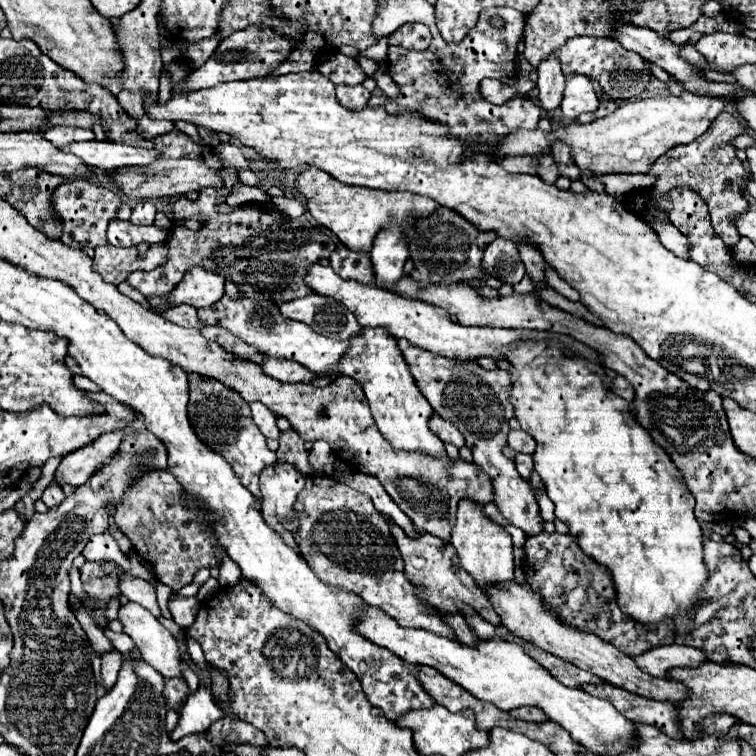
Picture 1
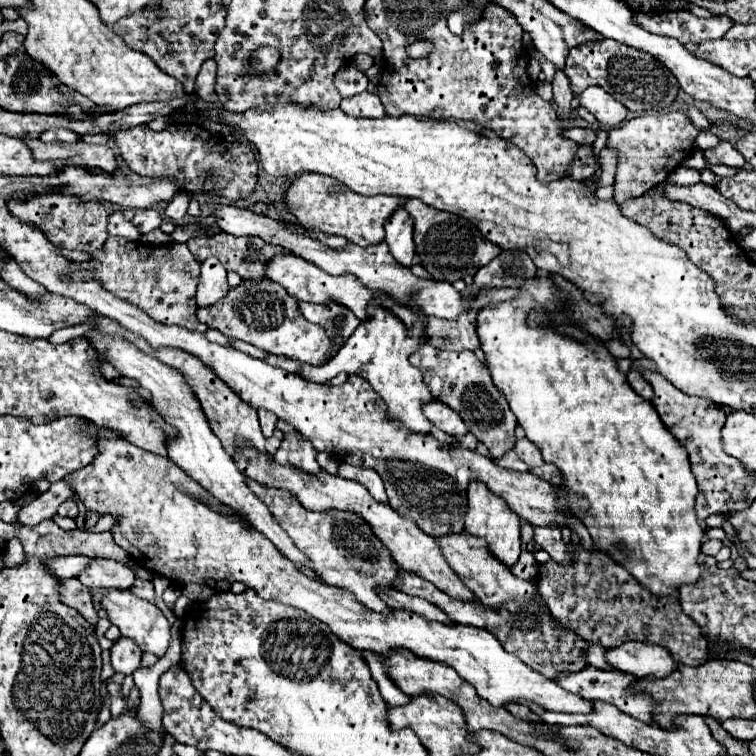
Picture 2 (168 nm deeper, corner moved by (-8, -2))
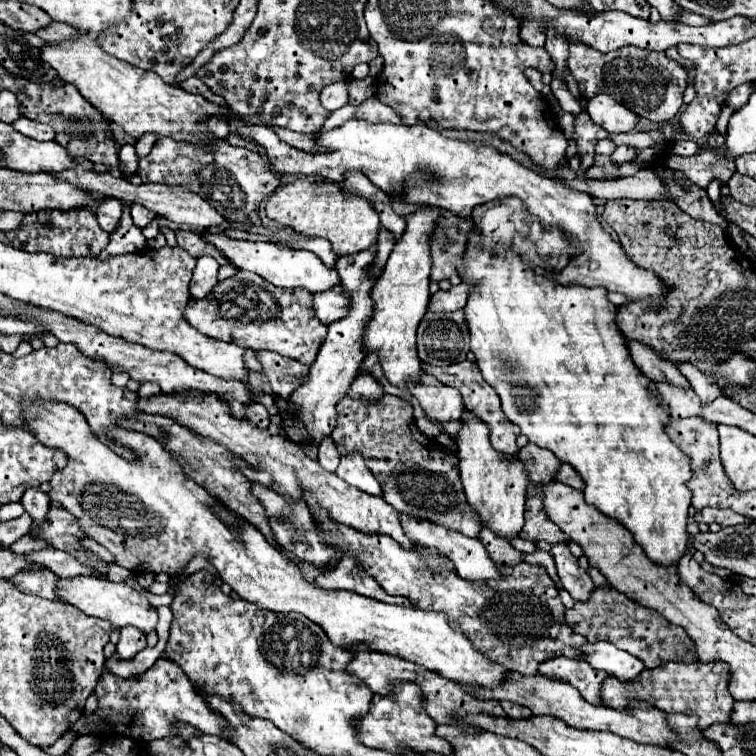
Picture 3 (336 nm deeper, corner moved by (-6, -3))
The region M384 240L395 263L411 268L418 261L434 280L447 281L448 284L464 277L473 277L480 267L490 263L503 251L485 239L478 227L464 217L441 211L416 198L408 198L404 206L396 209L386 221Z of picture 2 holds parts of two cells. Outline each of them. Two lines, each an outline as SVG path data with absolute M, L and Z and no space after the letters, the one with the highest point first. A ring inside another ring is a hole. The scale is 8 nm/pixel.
M408 198L403 207L413 219L416 261L434 277L434 280L452 284L464 277L473 277L480 267L490 263L500 251L503 251L501 247L485 239L478 227L464 217L441 211L416 198Z
M404 207L396 209L384 226L384 240L395 263L411 268L415 264L415 244L413 241L413 219Z

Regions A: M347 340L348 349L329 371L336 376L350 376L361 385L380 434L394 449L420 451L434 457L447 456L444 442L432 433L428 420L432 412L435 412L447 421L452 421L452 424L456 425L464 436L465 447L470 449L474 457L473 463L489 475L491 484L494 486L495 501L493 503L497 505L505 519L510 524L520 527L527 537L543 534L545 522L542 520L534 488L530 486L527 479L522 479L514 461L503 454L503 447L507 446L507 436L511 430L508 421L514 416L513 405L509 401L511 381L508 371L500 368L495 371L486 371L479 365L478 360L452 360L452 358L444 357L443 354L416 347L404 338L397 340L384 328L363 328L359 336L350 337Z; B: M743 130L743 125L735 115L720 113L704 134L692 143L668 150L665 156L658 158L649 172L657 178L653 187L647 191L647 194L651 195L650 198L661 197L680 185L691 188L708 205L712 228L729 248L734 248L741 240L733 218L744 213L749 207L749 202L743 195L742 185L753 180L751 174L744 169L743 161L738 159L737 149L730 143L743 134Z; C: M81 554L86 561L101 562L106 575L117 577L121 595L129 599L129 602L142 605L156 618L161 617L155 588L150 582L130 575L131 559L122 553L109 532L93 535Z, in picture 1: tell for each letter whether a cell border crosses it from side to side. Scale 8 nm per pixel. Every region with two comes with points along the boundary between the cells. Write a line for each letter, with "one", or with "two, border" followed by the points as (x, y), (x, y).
A: two, border (397, 340), (397, 347), (411, 372), (417, 388), (433, 411)
B: one
C: two, border (101, 562), (113, 560), (128, 572)

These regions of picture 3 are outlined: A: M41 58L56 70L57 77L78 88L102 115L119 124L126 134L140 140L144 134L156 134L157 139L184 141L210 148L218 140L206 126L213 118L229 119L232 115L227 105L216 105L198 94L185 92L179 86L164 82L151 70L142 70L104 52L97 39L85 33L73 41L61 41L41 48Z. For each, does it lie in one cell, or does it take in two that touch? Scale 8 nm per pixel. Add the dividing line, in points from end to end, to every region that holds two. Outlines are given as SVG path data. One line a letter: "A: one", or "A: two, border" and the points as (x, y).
A: one

